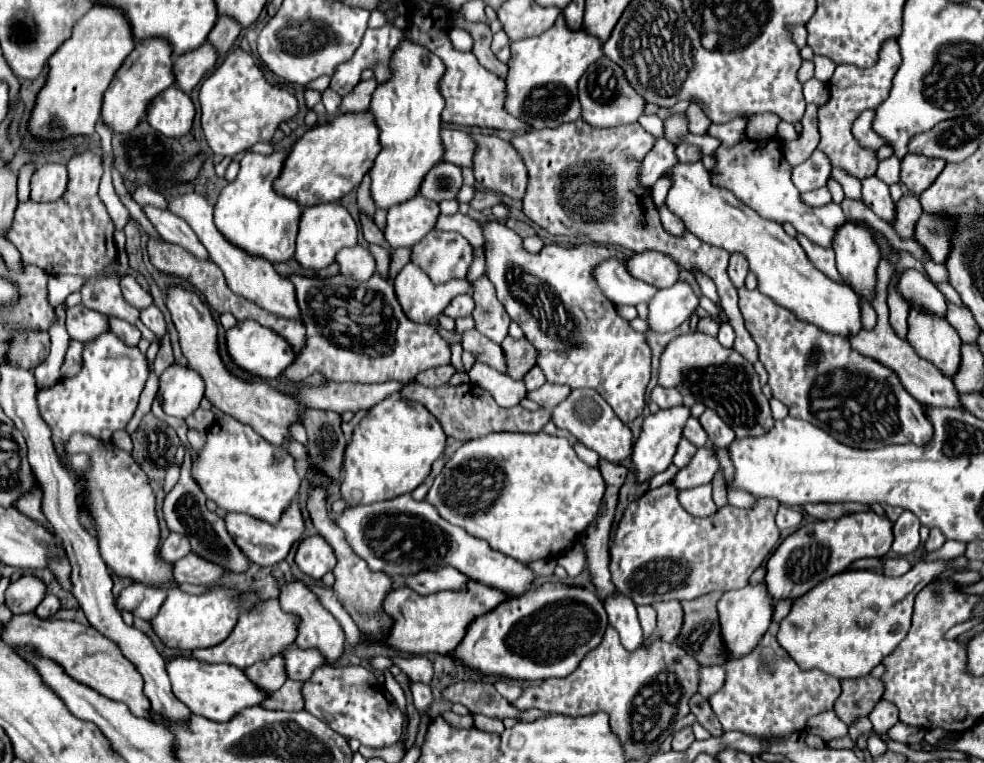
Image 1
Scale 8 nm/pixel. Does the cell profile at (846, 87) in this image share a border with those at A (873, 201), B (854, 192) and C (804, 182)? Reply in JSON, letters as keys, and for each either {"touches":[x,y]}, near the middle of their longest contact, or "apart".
{"A":{"touches":[867,176]},"B":{"touches":[847,171]},"C":{"touches":[826,155]}}

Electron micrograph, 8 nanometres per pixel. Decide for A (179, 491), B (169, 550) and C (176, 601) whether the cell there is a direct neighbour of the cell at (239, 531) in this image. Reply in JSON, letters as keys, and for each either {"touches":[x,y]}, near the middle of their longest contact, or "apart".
{"A":{"touches":[236,544]},"B":"apart","C":"apart"}

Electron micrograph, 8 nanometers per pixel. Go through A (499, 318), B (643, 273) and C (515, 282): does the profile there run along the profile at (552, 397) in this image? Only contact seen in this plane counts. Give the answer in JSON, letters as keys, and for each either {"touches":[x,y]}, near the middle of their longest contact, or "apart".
{"A":"apart","B":"apart","C":{"touches":[560,384]}}

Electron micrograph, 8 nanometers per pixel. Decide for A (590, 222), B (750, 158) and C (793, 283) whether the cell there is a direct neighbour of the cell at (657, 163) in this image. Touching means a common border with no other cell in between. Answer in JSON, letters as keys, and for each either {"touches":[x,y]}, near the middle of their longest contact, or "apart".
{"A":{"touches":[638,168]},"B":"apart","C":{"touches":[669,170]}}

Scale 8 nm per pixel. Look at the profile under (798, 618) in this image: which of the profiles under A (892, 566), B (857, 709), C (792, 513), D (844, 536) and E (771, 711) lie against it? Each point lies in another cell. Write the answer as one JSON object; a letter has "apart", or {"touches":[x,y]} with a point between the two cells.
{"A":{"touches":[895,576]},"B":{"touches":[855,678]},"C":"apart","D":{"touches":[820,582]},"E":{"touches":[798,664]}}

